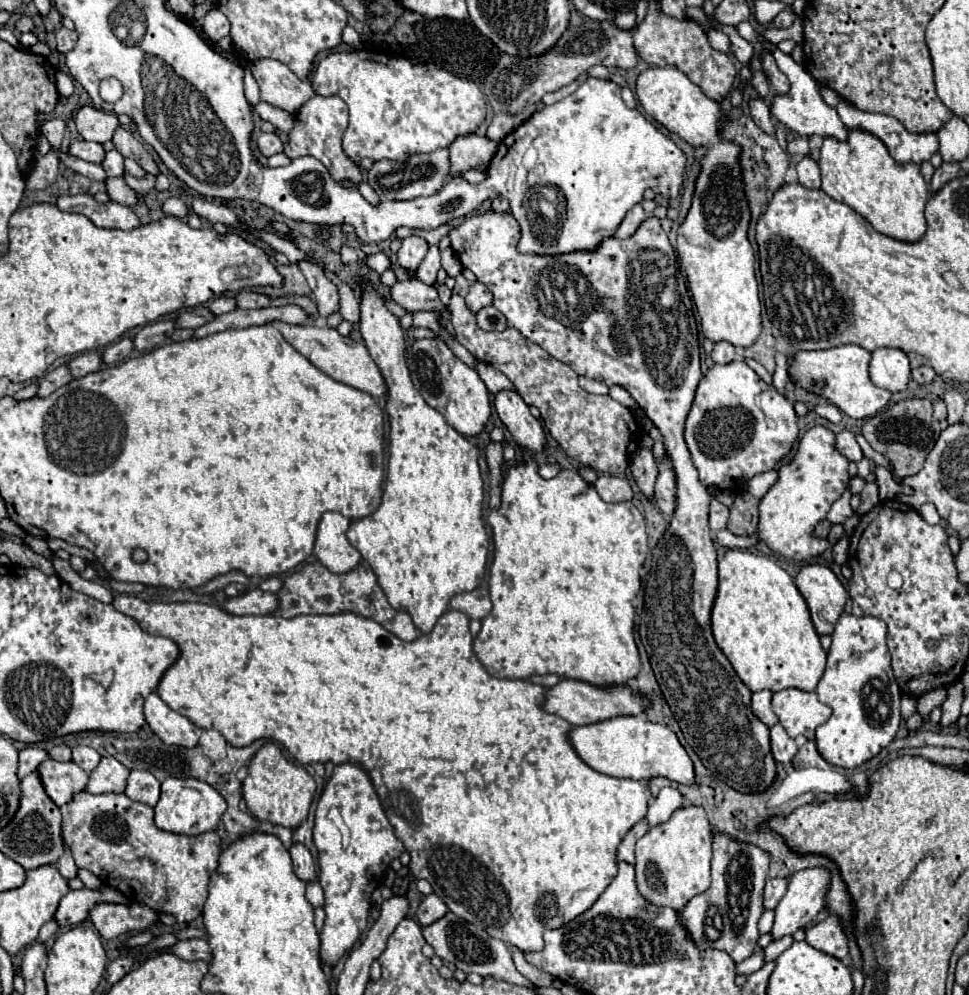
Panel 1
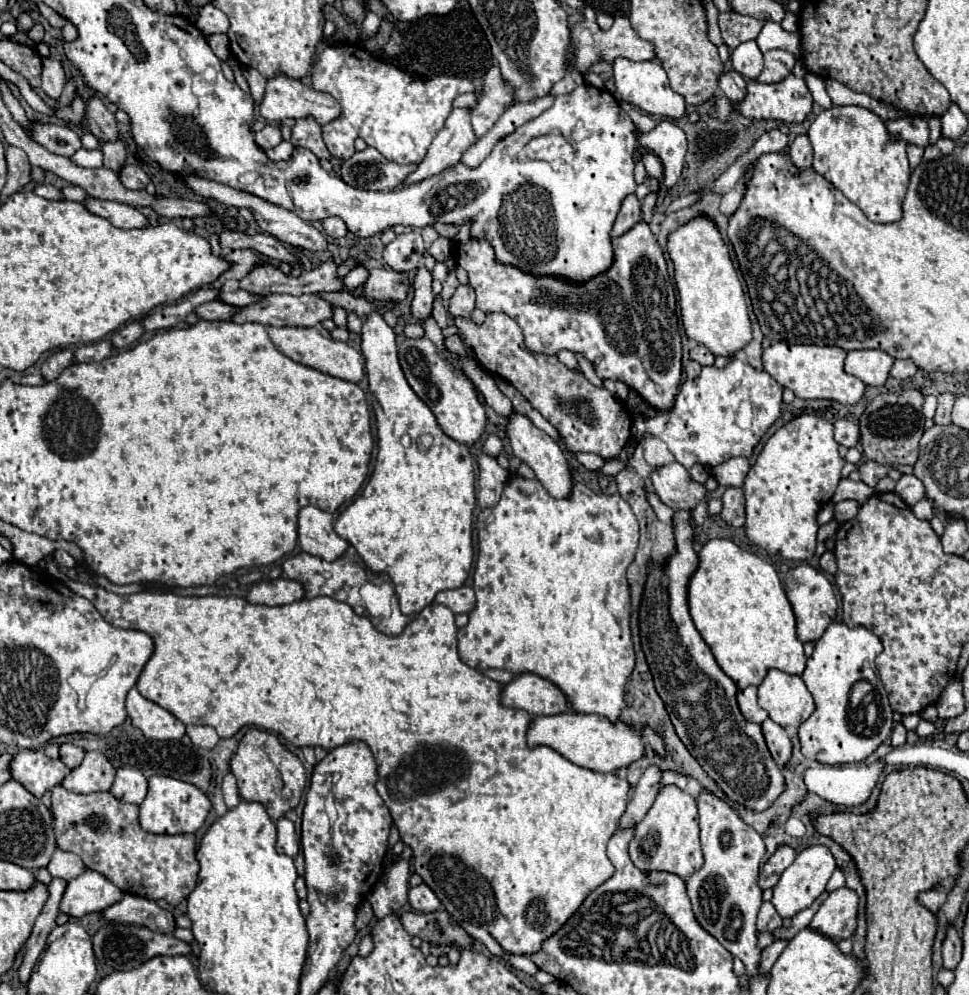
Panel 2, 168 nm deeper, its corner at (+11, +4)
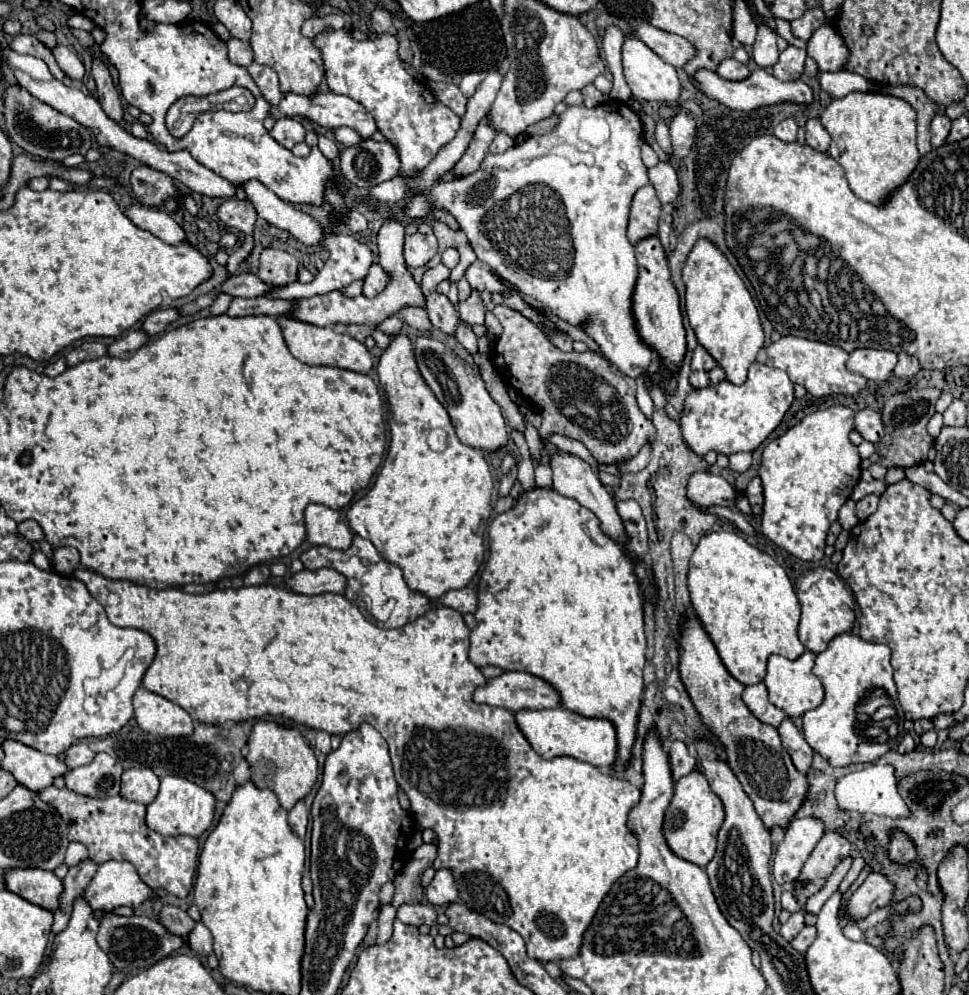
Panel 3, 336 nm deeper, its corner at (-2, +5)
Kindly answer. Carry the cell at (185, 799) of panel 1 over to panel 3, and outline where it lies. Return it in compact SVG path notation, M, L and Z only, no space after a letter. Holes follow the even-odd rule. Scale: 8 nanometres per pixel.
M165 776L161 780L161 788L157 798L147 806L147 826L163 836L193 836L199 838L213 822L215 810L215 796L205 788L179 778L179 776Z

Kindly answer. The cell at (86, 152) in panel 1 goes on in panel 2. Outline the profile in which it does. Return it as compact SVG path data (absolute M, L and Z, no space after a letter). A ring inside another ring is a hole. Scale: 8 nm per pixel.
M32 123L32 133L30 137L46 147L50 153L72 157L80 147L80 135L72 131L68 125L42 125L42 123Z

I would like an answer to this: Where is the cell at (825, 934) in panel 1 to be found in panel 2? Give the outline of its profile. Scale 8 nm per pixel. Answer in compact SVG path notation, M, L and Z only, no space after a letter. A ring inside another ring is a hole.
M842 887L828 895L808 927L830 937L832 941L850 939L856 929L856 913L858 895L852 889Z

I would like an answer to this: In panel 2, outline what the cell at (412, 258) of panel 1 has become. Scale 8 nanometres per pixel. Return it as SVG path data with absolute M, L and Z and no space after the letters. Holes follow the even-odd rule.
M406 231L398 235L392 243L384 249L384 261L400 273L412 271L418 267L424 255L424 243L418 231Z

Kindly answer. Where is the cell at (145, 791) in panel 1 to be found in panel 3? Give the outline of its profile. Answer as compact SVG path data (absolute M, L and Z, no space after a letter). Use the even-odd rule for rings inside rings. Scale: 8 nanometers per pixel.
M129 768L121 776L121 796L125 800L151 804L159 792L159 778L151 768Z

